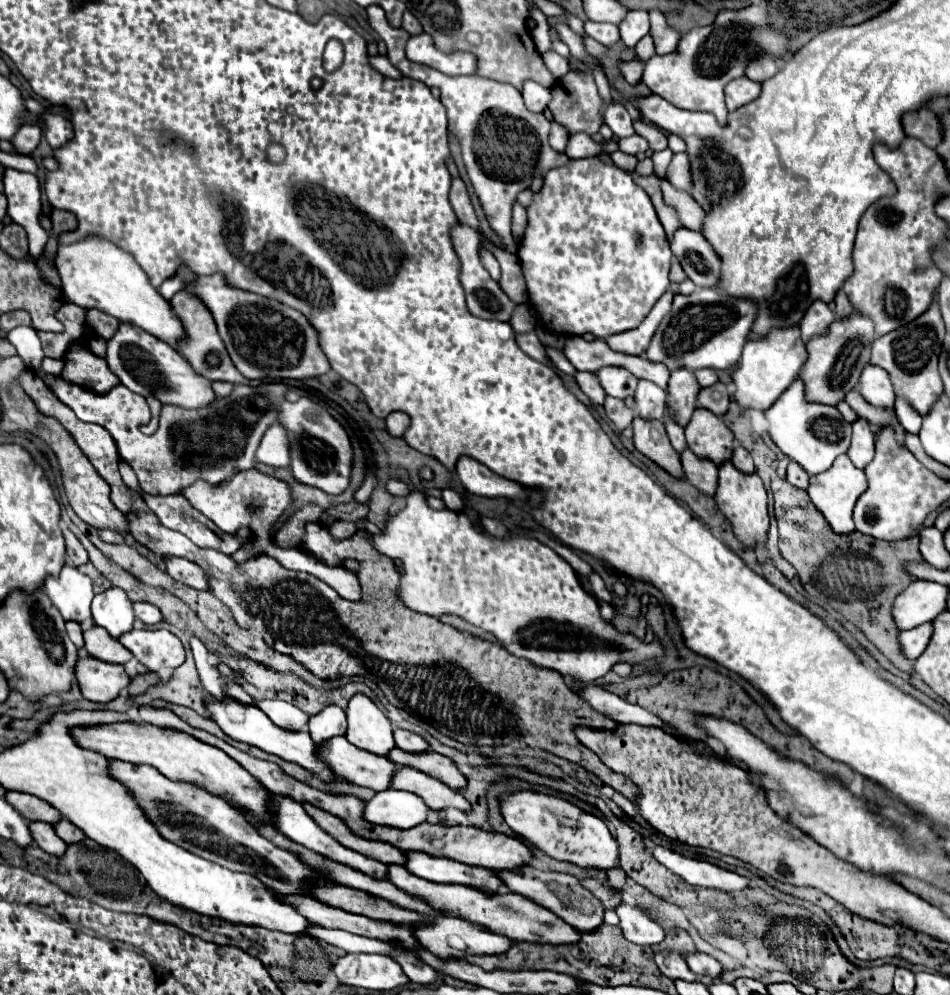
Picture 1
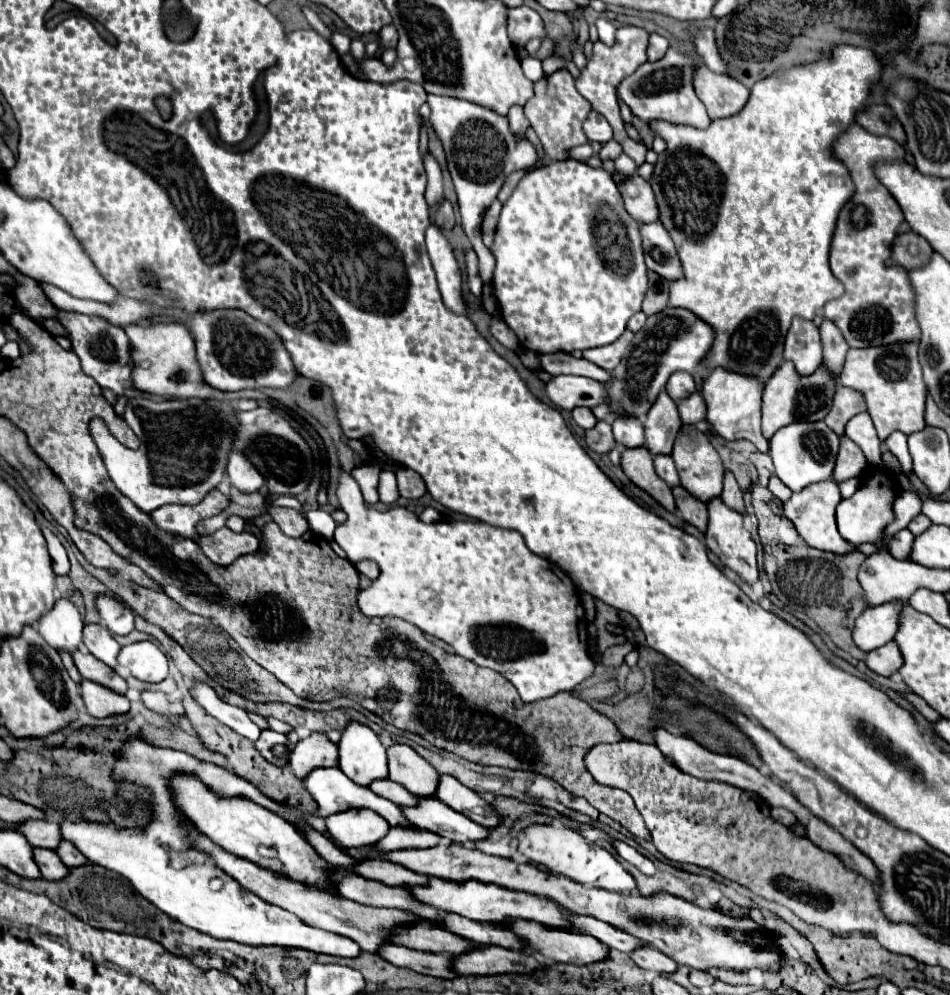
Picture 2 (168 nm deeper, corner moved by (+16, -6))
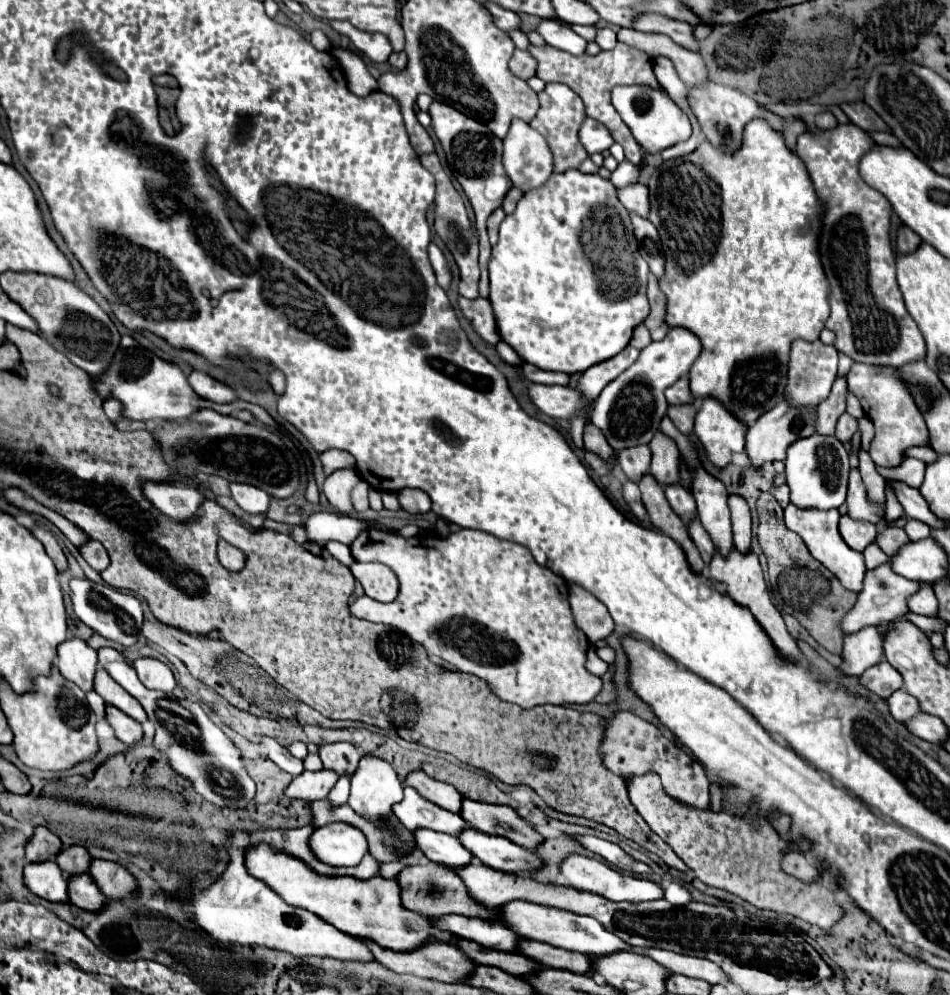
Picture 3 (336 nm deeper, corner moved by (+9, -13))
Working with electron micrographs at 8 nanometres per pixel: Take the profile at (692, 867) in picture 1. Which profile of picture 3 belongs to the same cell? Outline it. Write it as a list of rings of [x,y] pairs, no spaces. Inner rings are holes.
[[[569,835],[569,837],[575,839],[577,843],[581,843],[587,851],[591,851],[591,853],[599,855],[601,859],[605,859],[607,863],[615,865],[617,869],[637,873],[637,875],[645,875],[651,871],[645,863],[635,861],[631,855],[627,855],[619,845],[615,845],[611,841],[605,841],[605,839],[593,837],[593,835]]]

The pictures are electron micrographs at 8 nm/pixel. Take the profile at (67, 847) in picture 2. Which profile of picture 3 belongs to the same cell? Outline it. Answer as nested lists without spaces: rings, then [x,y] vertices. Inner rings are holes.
[[[93,859],[91,877],[99,885],[101,893],[115,901],[123,901],[125,897],[131,897],[133,893],[139,891],[135,877],[123,865],[113,861]]]

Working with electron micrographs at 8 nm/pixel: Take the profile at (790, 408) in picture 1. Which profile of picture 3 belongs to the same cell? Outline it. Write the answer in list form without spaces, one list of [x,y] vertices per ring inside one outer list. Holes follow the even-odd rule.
[[[811,435],[803,441],[795,441],[787,449],[785,459],[787,485],[791,489],[791,503],[799,509],[839,509],[845,503],[847,495],[847,477],[849,477],[849,455],[843,443],[837,437]]]

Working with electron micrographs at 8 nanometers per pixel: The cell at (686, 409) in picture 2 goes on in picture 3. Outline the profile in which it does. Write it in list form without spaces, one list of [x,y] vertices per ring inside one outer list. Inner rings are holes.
[[[673,405],[669,407],[667,415],[671,417],[671,421],[675,423],[675,427],[685,433],[685,435],[691,435],[693,433],[693,421],[695,421],[695,405]]]

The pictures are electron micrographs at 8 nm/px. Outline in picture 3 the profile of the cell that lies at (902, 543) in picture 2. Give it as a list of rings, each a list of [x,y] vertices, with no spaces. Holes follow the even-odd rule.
[[[891,525],[891,527],[885,527],[883,531],[877,533],[875,543],[881,547],[883,553],[887,553],[889,557],[893,557],[893,553],[897,553],[901,545],[909,543],[909,537],[907,537],[907,533],[901,527]]]

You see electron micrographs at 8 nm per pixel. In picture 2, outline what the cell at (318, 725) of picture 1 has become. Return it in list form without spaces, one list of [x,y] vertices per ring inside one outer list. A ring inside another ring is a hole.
[[[312,732],[298,740],[290,754],[290,768],[298,778],[318,766],[338,766],[338,746],[324,732]]]

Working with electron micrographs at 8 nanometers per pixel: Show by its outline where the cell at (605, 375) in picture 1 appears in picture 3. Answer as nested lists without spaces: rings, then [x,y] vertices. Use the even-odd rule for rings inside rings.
[[[529,383],[527,395],[541,413],[553,419],[571,419],[575,417],[575,409],[579,409],[579,393],[571,387]]]

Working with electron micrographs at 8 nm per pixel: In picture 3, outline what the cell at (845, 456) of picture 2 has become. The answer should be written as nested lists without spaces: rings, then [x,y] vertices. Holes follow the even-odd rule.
[[[851,469],[849,475],[849,493],[847,493],[847,515],[857,521],[869,521],[877,525],[885,519],[885,509],[871,503],[865,491],[865,485],[861,481],[859,469]]]

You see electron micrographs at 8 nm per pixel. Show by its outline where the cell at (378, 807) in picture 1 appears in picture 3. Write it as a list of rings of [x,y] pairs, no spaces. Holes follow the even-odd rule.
[[[327,823],[311,835],[313,855],[333,867],[353,867],[367,853],[365,835],[347,823]]]

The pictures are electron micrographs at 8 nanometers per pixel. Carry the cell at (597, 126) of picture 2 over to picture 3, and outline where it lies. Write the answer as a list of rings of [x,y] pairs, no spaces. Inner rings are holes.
[[[585,119],[581,125],[579,143],[585,147],[587,155],[603,153],[605,149],[609,149],[613,145],[607,129],[603,129],[603,125],[599,125],[599,121],[591,121],[591,119]]]

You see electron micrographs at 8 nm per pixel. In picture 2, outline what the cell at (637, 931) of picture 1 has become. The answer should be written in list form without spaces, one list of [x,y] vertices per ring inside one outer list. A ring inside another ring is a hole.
[[[638,946],[630,952],[630,958],[644,970],[654,970],[654,972],[674,972],[676,970],[676,962],[672,962],[668,956],[664,956],[660,950],[656,950],[654,946]]]

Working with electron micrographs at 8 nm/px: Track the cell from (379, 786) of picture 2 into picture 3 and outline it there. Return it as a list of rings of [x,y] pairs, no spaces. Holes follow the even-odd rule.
[[[405,787],[405,799],[395,805],[397,819],[411,831],[433,829],[449,835],[461,833],[467,823],[457,813],[447,813],[431,801],[423,799],[413,787]]]

